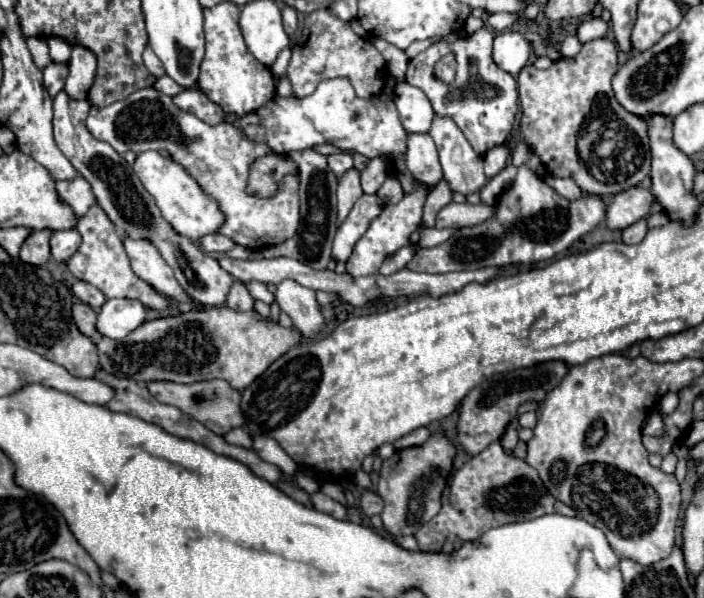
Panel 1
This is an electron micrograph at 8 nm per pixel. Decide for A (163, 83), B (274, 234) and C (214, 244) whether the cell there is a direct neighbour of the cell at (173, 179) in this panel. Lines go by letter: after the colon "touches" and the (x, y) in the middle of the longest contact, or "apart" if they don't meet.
A: apart
B: touches (193, 178)
C: touches (208, 234)

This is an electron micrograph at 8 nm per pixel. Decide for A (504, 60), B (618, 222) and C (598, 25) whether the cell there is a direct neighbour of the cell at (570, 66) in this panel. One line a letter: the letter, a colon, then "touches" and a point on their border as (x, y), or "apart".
A: touches (522, 68)
B: touches (622, 190)
C: touches (593, 39)

